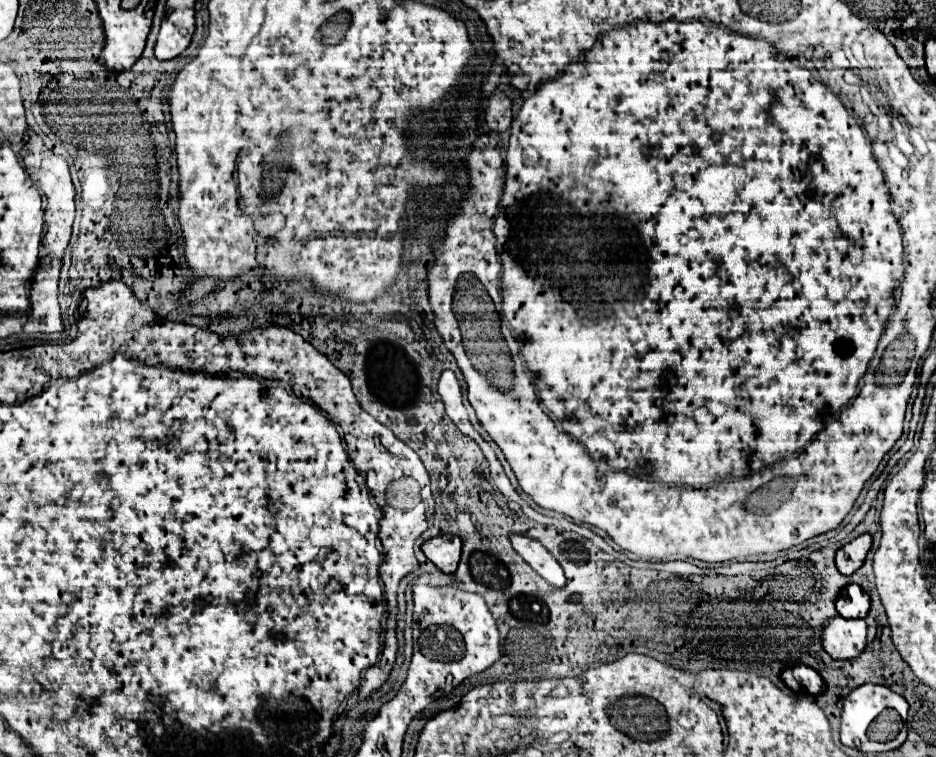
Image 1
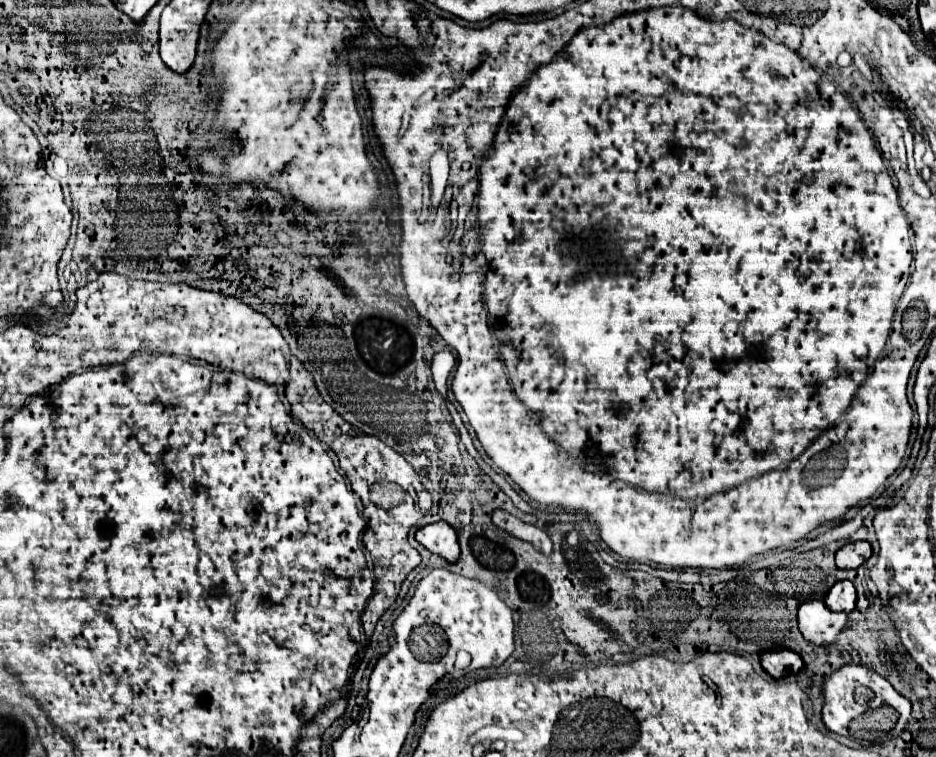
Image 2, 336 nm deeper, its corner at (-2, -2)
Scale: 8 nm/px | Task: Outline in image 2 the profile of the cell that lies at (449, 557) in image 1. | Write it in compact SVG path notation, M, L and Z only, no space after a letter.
M438 520L438 522L432 522L428 526L422 526L416 532L416 540L426 550L446 558L448 562L456 562L458 556L460 556L458 536L456 536L454 528L448 522L444 522L444 520Z

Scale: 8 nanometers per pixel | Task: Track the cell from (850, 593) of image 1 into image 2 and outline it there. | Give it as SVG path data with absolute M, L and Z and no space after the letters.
M850 580L836 582L824 596L824 604L834 612L852 612L856 604L856 588Z

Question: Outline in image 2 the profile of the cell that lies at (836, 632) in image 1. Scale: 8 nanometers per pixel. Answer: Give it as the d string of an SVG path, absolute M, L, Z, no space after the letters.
M822 600L800 604L796 616L802 636L818 646L832 644L842 632L842 626L846 626L846 614L832 612Z

